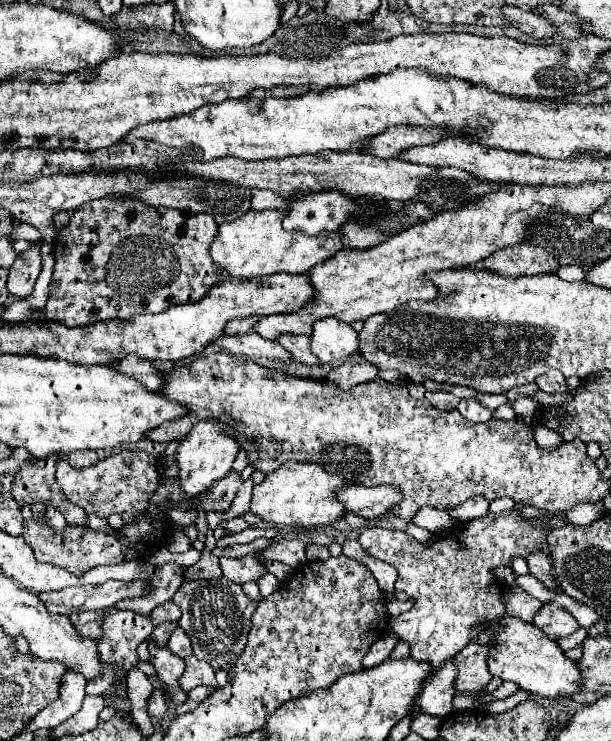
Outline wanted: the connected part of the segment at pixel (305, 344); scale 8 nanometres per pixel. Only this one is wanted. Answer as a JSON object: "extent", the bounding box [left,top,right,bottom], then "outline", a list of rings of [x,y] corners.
{"extent":[279,336,319,364],"outline":[[[279,336],[279,344],[293,356],[295,362],[301,362],[301,364],[319,364],[319,360],[313,356],[313,352],[309,350],[309,344],[311,344],[311,338],[307,336]]]}

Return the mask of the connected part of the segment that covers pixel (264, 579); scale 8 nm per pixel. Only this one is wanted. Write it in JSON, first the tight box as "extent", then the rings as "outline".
{"extent":[257,574,279,598],"outline":[[[263,574],[263,576],[259,576],[257,578],[257,586],[261,588],[261,594],[263,594],[263,598],[267,598],[271,592],[275,592],[277,590],[277,586],[279,586],[279,580],[273,576],[273,574]]]}

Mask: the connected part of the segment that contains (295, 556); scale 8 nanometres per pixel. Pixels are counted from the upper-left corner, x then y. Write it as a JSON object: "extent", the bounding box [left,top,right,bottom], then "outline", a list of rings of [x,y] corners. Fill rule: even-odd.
{"extent":[259,538,305,566],"outline":[[[299,538],[277,540],[269,548],[265,548],[259,558],[261,558],[261,562],[279,560],[289,566],[299,566],[299,564],[305,564],[305,546],[301,544]]]}

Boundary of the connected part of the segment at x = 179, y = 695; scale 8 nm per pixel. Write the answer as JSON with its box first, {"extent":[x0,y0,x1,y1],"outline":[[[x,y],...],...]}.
{"extent":[149,644,187,704],"outline":[[[149,644],[149,652],[151,652],[151,664],[157,670],[157,678],[161,680],[167,698],[173,704],[183,704],[187,700],[187,692],[179,688],[179,678],[185,672],[185,662],[171,650],[159,648],[155,644]]]}

